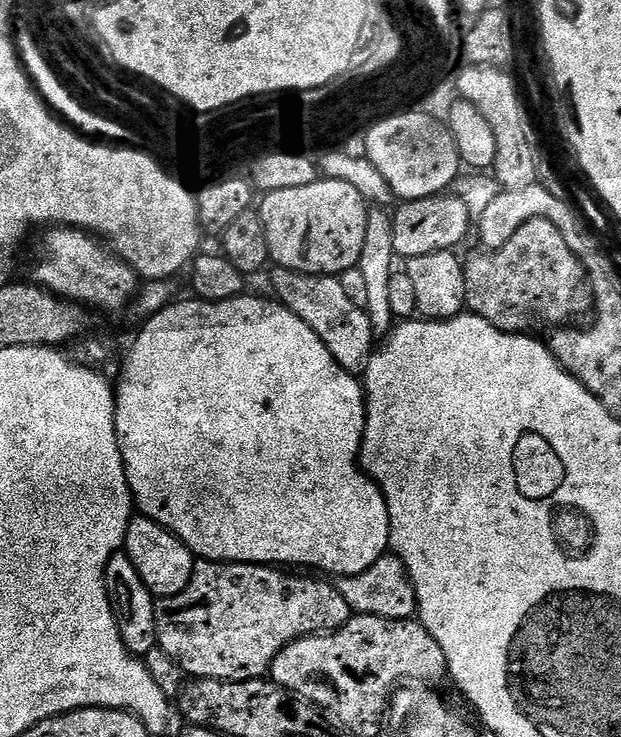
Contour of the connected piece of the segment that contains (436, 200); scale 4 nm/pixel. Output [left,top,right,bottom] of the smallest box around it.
[392,194,474,261]

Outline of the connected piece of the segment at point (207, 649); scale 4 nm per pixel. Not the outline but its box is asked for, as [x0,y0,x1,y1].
[154,559,354,684]

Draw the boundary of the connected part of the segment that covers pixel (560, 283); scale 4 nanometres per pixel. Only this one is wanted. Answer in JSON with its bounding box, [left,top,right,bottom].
[464,220,593,333]

